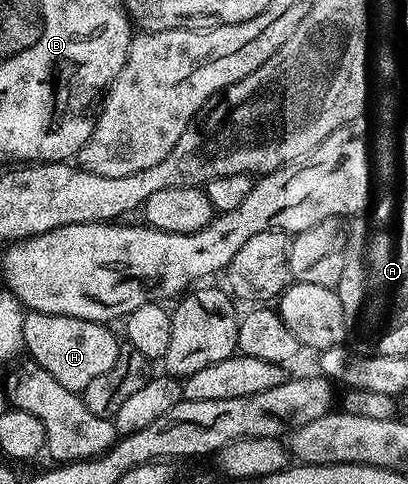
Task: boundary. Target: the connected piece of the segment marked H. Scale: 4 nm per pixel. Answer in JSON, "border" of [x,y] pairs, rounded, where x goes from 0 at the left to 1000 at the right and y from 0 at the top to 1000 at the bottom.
{"border":[[[69,645],[56,659],[56,721],[61,729],[69,729],[78,738],[83,752],[93,760],[118,769],[132,783],[140,783],[150,798],[164,802],[169,808],[201,814],[208,800],[218,800],[218,791],[228,791],[228,783],[238,783],[238,775],[257,775],[277,758],[277,750],[287,750],[287,733],[292,731],[292,715],[297,711],[294,698],[282,698],[279,678],[265,676],[248,663],[221,663],[218,659],[189,659],[186,655],[172,655],[169,651],[130,651],[127,647],[78,647]]]}

